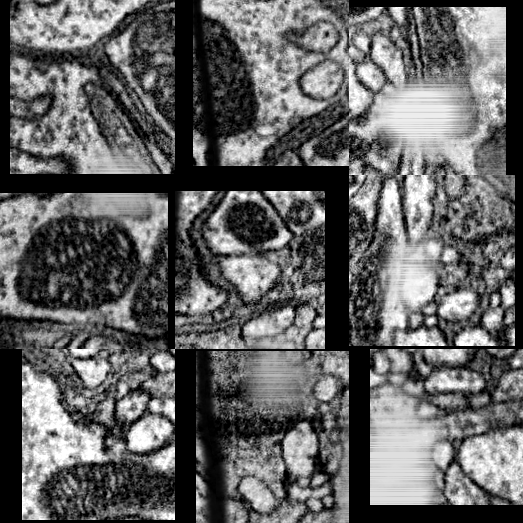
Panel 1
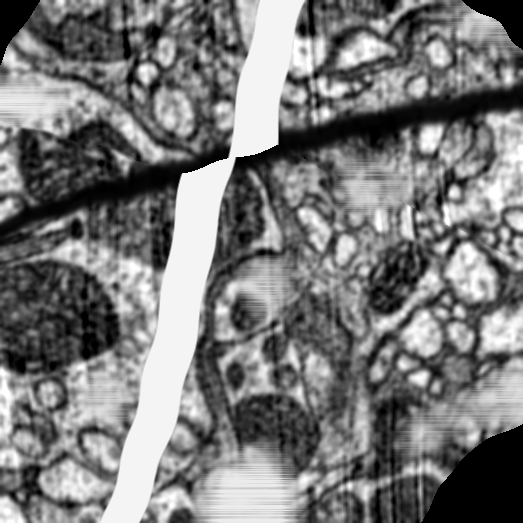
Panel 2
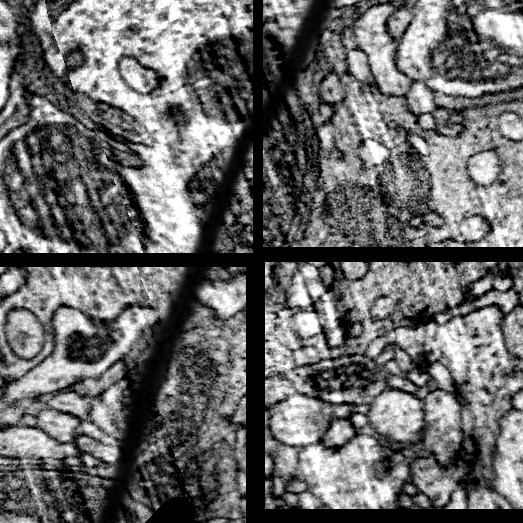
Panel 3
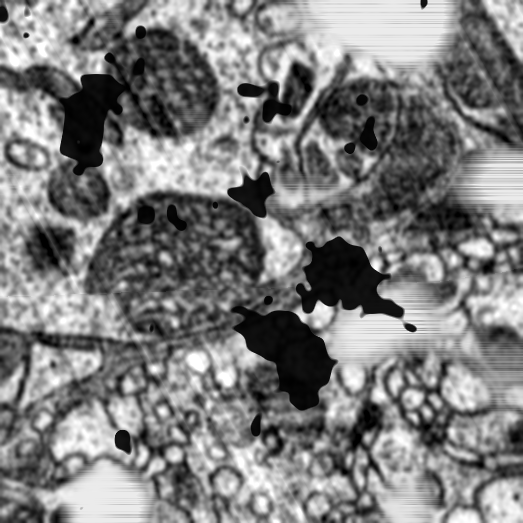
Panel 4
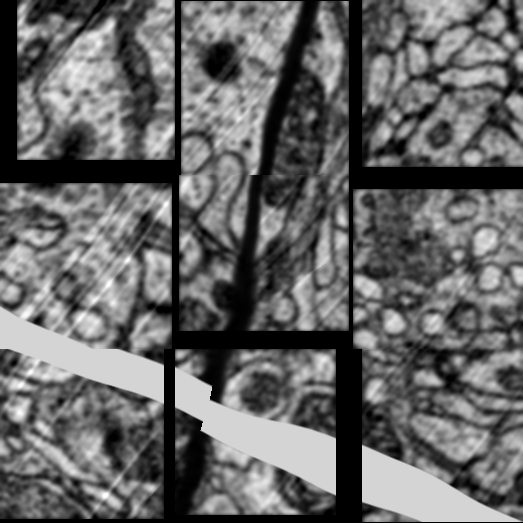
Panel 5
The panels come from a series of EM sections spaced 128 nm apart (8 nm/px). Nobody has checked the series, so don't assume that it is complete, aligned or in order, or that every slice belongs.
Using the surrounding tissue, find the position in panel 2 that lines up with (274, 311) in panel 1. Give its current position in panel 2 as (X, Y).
(317, 241)

